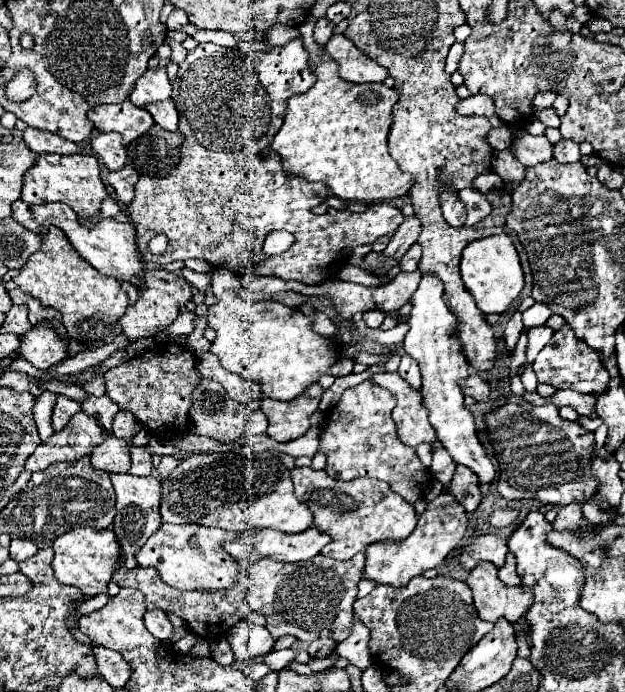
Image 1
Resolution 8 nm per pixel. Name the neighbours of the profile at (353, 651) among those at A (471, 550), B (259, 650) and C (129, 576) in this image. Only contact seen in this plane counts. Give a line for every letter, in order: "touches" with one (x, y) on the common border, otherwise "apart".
A: apart
B: apart
C: touches (350, 630)

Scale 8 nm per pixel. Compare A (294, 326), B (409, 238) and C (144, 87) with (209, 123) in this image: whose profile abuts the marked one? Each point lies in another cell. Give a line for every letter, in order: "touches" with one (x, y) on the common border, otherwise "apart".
A: touches (228, 270)
B: touches (396, 228)
C: touches (171, 90)

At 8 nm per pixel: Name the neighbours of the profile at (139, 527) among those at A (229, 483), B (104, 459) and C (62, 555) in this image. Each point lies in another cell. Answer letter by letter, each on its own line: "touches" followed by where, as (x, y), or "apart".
A: touches (159, 501)
B: touches (118, 472)
C: touches (117, 540)

